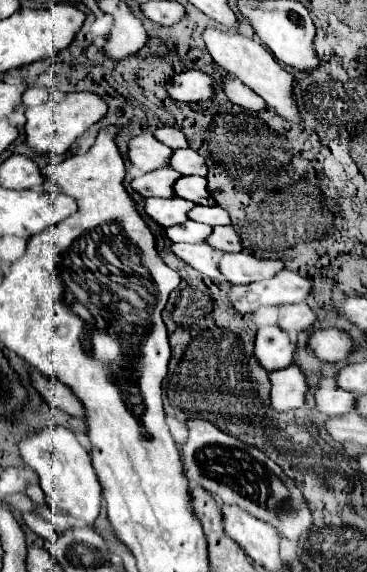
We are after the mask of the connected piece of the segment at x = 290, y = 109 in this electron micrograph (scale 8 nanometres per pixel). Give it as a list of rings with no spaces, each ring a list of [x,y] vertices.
[[[207,27],[203,29],[201,33],[203,41],[205,41],[205,47],[209,51],[209,55],[225,69],[229,71],[231,75],[235,75],[241,83],[245,83],[249,89],[253,89],[259,97],[265,99],[265,103],[269,107],[273,107],[281,117],[289,119],[289,121],[299,121],[299,109],[297,109],[297,103],[293,101],[293,77],[283,71],[279,67],[279,63],[273,59],[273,55],[263,47],[259,45],[257,41],[249,39],[249,37],[243,37],[239,33],[229,33],[229,31],[221,31],[217,27]]]

